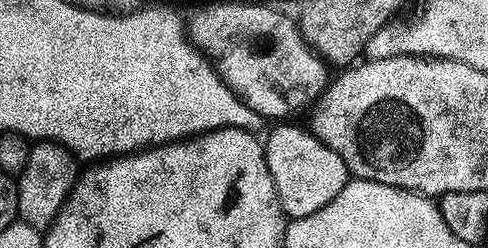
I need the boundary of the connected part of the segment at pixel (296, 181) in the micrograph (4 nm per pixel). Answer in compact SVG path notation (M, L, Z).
M280 123L263 142L266 163L270 167L270 175L274 179L274 187L278 191L280 206L284 209L285 218L314 215L314 211L322 211L342 187L350 180L346 163L326 143L318 140L311 128L300 125Z

